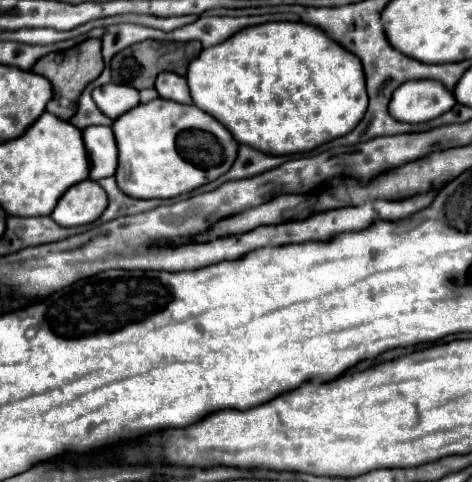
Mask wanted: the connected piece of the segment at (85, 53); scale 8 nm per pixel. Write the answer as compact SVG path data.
M88 38L84 42L80 42L78 46L64 50L64 52L52 52L42 56L32 70L44 78L50 80L54 96L48 102L46 110L52 112L54 116L62 118L62 120L70 120L78 108L78 96L82 94L82 90L100 76L100 72L104 70L104 62L102 62L102 42L98 38Z

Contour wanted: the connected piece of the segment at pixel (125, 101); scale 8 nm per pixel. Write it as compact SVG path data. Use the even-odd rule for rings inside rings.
M112 82L106 86L94 88L92 98L96 106L112 120L122 116L122 112L128 112L130 108L140 104L140 96L136 88L124 86L124 84L112 84Z

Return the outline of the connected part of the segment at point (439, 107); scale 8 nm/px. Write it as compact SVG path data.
M412 80L396 88L390 112L400 122L428 122L448 112L454 104L454 94L438 80Z

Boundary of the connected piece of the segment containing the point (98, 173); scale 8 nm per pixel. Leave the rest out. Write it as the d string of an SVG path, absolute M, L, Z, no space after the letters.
M88 126L82 130L84 144L88 150L88 156L92 160L90 178L102 180L108 176L114 176L118 168L118 148L114 142L114 134L110 126Z

